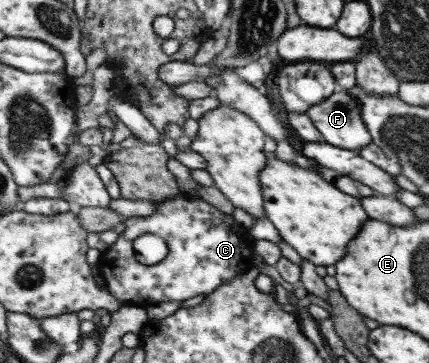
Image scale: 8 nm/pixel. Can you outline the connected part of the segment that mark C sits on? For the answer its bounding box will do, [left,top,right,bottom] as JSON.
[95,193,253,308]

